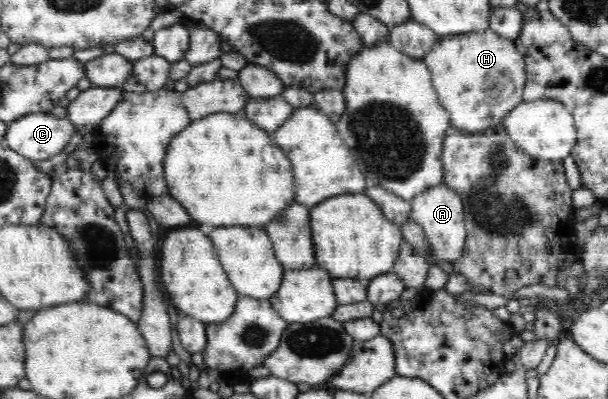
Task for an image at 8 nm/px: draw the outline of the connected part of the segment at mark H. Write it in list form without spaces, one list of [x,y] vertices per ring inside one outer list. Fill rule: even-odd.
[[[491,29],[439,37],[422,60],[429,69],[439,103],[450,116],[451,125],[463,133],[485,132],[486,129],[497,127],[516,105],[523,102],[527,80],[524,56],[512,40],[500,37]],[[495,80],[504,83],[512,81],[512,95],[502,101],[492,98],[488,91]]]

